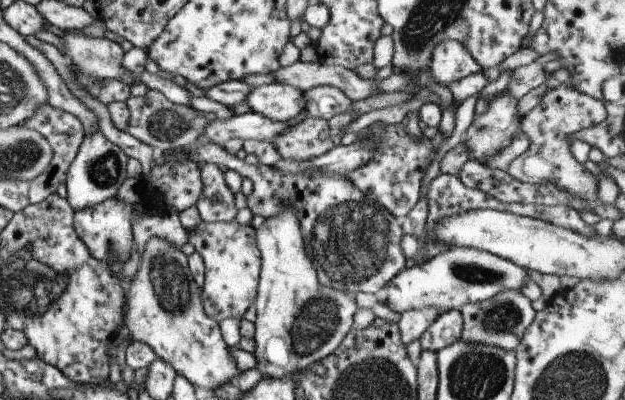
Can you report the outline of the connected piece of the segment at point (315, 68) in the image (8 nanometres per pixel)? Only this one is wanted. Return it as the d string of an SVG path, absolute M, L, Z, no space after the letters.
M299 60L291 66L278 68L273 74L276 76L276 83L288 84L302 91L320 85L334 86L342 90L352 102L366 100L380 93L378 90L380 79L374 77L371 80L364 80L356 72L343 66L322 64L321 61L305 63Z

